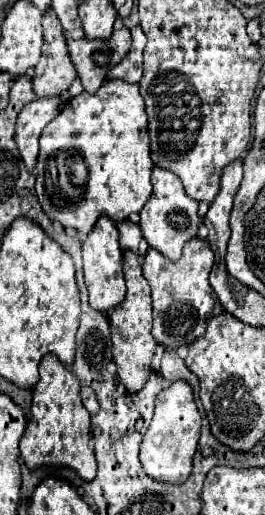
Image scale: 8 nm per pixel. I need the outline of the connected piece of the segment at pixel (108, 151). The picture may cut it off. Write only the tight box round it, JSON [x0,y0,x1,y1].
[36,79,154,233]

